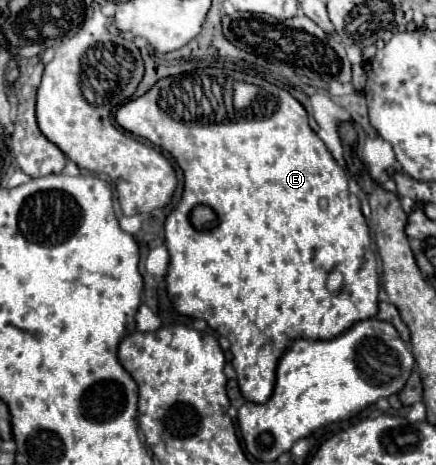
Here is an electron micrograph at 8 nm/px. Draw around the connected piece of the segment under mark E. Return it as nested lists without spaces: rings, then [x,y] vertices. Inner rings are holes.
[[[196,69],[194,73],[190,73],[190,75],[176,75],[176,77],[166,77],[166,79],[160,79],[160,83],[156,83],[146,95],[142,95],[142,97],[138,97],[138,99],[132,99],[132,101],[128,101],[126,105],[122,105],[118,111],[116,111],[116,121],[118,121],[118,125],[120,127],[124,127],[126,131],[130,131],[130,133],[134,133],[134,135],[138,135],[138,137],[144,137],[144,139],[148,139],[150,143],[154,143],[154,145],[158,145],[158,147],[162,147],[162,149],[166,149],[170,155],[174,155],[174,159],[178,161],[178,165],[184,169],[184,193],[182,193],[182,199],[180,199],[180,203],[178,203],[178,207],[168,215],[168,219],[166,219],[166,223],[164,223],[164,231],[166,231],[166,247],[168,247],[168,253],[170,253],[170,269],[168,269],[168,275],[166,275],[166,289],[168,289],[168,297],[170,297],[170,301],[172,301],[172,305],[176,307],[176,311],[180,311],[182,315],[188,315],[192,319],[204,319],[207,323],[208,327],[211,328],[214,332],[218,335],[224,335],[228,341],[230,341],[230,351],[232,351],[232,355],[234,355],[234,361],[232,361],[232,367],[234,367],[234,371],[238,373],[238,385],[240,385],[240,391],[246,395],[246,399],[250,399],[250,401],[254,401],[254,403],[266,403],[268,399],[270,399],[270,395],[272,395],[272,391],[274,391],[274,381],[276,381],[276,365],[278,365],[278,361],[280,361],[280,357],[284,355],[284,349],[286,349],[286,345],[288,345],[288,341],[290,339],[332,339],[332,337],[336,337],[336,335],[340,335],[340,331],[346,331],[348,327],[352,327],[352,323],[356,323],[356,321],[360,321],[360,319],[370,319],[370,317],[374,317],[376,313],[378,313],[378,271],[376,271],[376,255],[374,255],[374,251],[372,251],[372,243],[370,243],[370,233],[368,233],[368,225],[366,225],[366,219],[364,219],[364,215],[362,215],[362,211],[360,211],[360,199],[354,195],[354,193],[350,193],[350,189],[348,189],[348,179],[346,179],[346,173],[344,173],[344,169],[334,161],[334,157],[330,155],[330,151],[326,149],[326,145],[324,145],[324,141],[310,129],[310,125],[308,125],[308,113],[306,113],[306,109],[288,93],[288,91],[284,91],[284,89],[280,89],[280,87],[276,87],[276,85],[272,85],[272,83],[268,83],[268,81],[264,81],[264,79],[258,79],[258,77],[248,77],[248,75],[244,75],[246,79],[248,79],[248,83],[254,83],[256,87],[258,87],[258,95],[256,95],[256,103],[248,109],[248,111],[244,111],[244,115],[240,117],[240,119],[228,119],[228,111],[226,111],[226,105],[224,105],[224,99],[222,99],[222,93],[224,93],[224,87],[222,87],[222,81],[220,81],[220,71],[216,71],[216,69]],[[196,73],[198,73],[198,81],[202,81],[204,83],[204,91],[206,91],[206,97],[200,97],[200,91],[196,93],[196,89],[194,89],[194,77],[196,77]],[[210,101],[212,101],[212,107],[220,107],[220,111],[218,111],[218,115],[222,115],[222,117],[216,117],[216,109],[212,109],[210,107]],[[202,123],[202,125],[200,125]],[[352,269],[356,269],[353,271]],[[351,271],[352,273],[356,273],[358,275],[358,279],[360,279],[360,283],[362,283],[362,287],[364,287],[364,291],[362,293],[352,293],[350,289],[341,289],[344,282],[343,274],[346,272]]]

